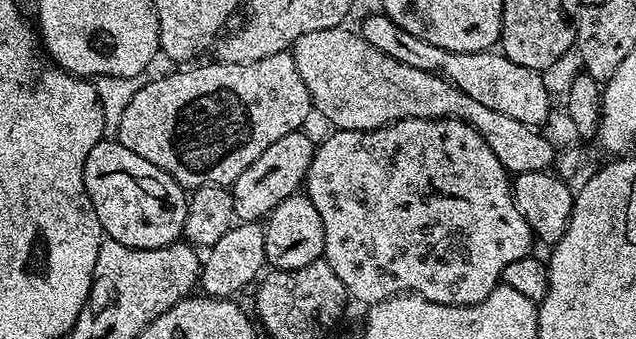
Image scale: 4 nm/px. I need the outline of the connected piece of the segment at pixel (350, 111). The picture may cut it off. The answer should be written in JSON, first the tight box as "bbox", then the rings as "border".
{"bbox":[291,26,557,175],"border":[[[342,26],[307,32],[304,36],[298,37],[291,49],[297,70],[301,73],[305,86],[309,88],[314,111],[320,113],[334,129],[376,130],[377,127],[387,126],[401,119],[456,118],[469,123],[478,131],[489,144],[489,148],[496,153],[502,166],[512,175],[548,171],[554,165],[557,150],[554,150],[552,144],[539,134],[541,132],[538,129],[505,116],[504,113],[486,108],[485,104],[480,104],[473,97],[466,96],[438,73],[412,68],[409,64],[394,60],[393,57],[378,51],[373,44],[369,44],[362,33],[347,29],[348,27]]]}

